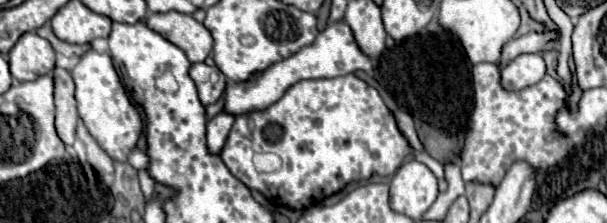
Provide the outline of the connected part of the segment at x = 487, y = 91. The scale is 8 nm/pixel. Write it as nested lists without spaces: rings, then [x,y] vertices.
[[[494,63],[474,65],[474,109],[460,151],[460,167],[464,181],[488,183],[498,187],[514,161],[526,161],[536,171],[546,171],[573,149],[568,135],[556,131],[556,115],[566,103],[562,83],[546,75],[536,85],[520,91],[506,91],[500,83],[500,71]]]

